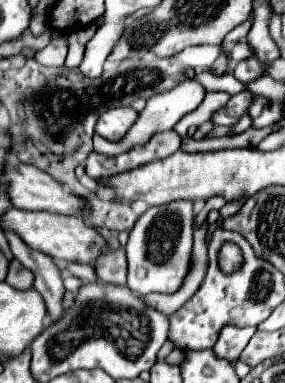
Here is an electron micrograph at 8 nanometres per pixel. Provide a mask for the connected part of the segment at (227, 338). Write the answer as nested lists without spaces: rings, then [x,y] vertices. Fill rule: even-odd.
[[[225,327],[221,331],[221,339],[215,343],[213,351],[229,361],[235,361],[241,351],[245,349],[245,345],[249,343],[249,339],[253,337],[257,329],[255,327],[245,327],[245,329],[237,329],[237,327]]]

